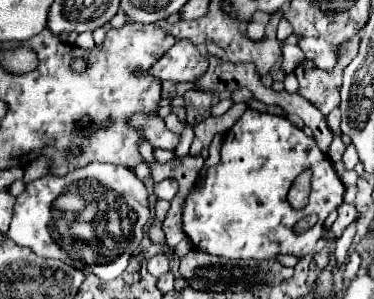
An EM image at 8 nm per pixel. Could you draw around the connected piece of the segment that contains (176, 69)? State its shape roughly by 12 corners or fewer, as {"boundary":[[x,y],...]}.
{"boundary":[[178,40],[152,68],[158,80],[190,82],[206,54]]}

